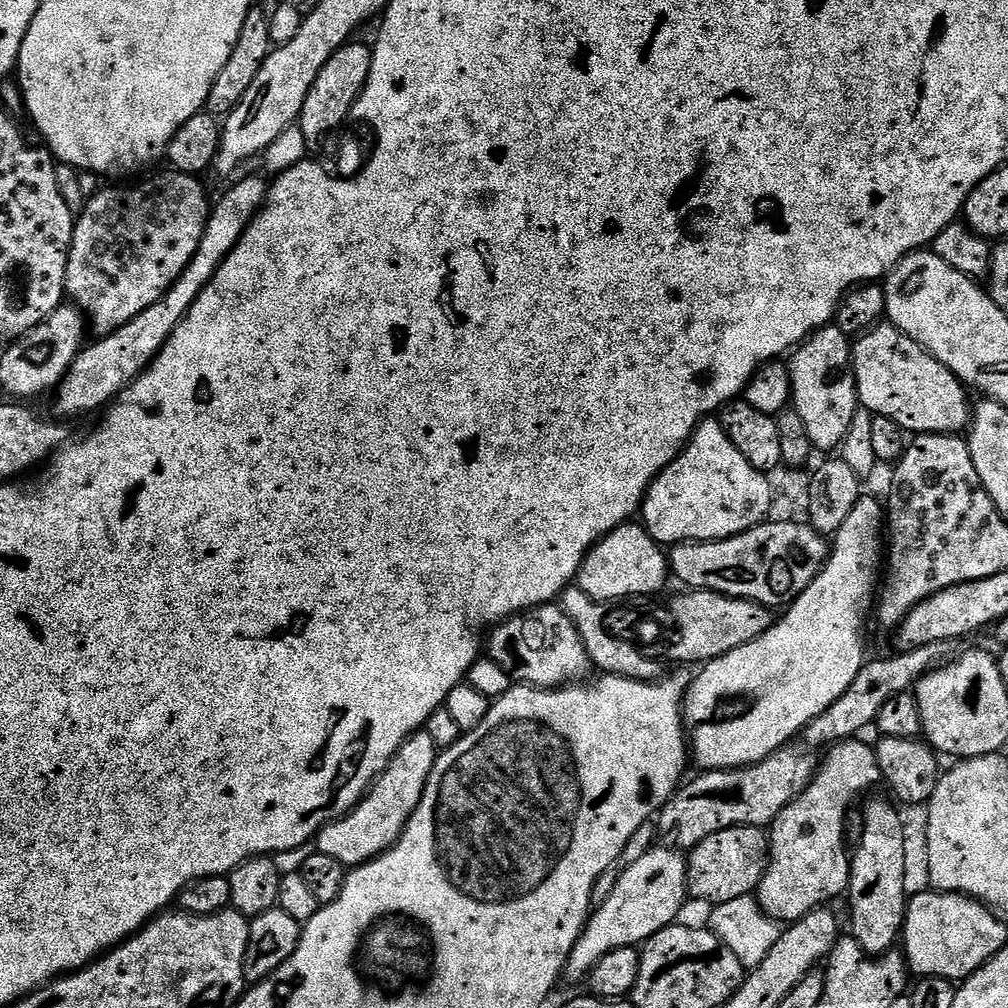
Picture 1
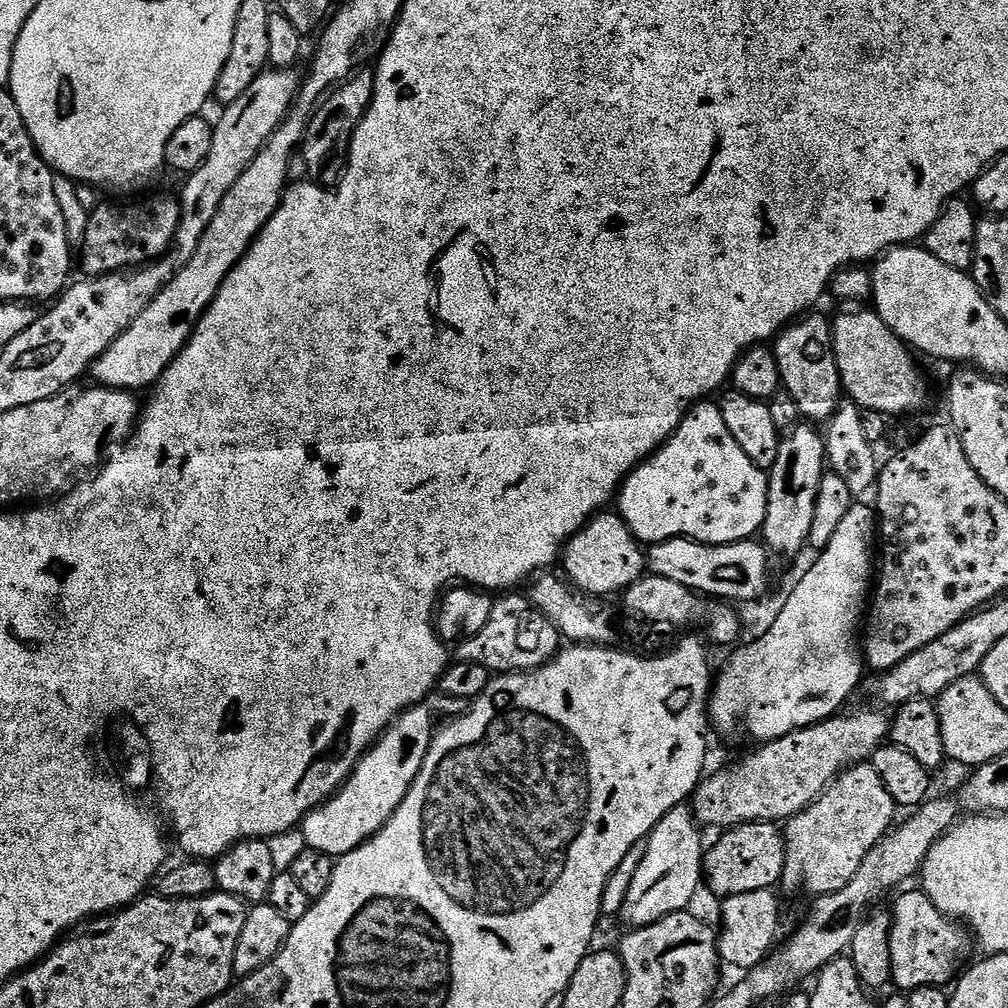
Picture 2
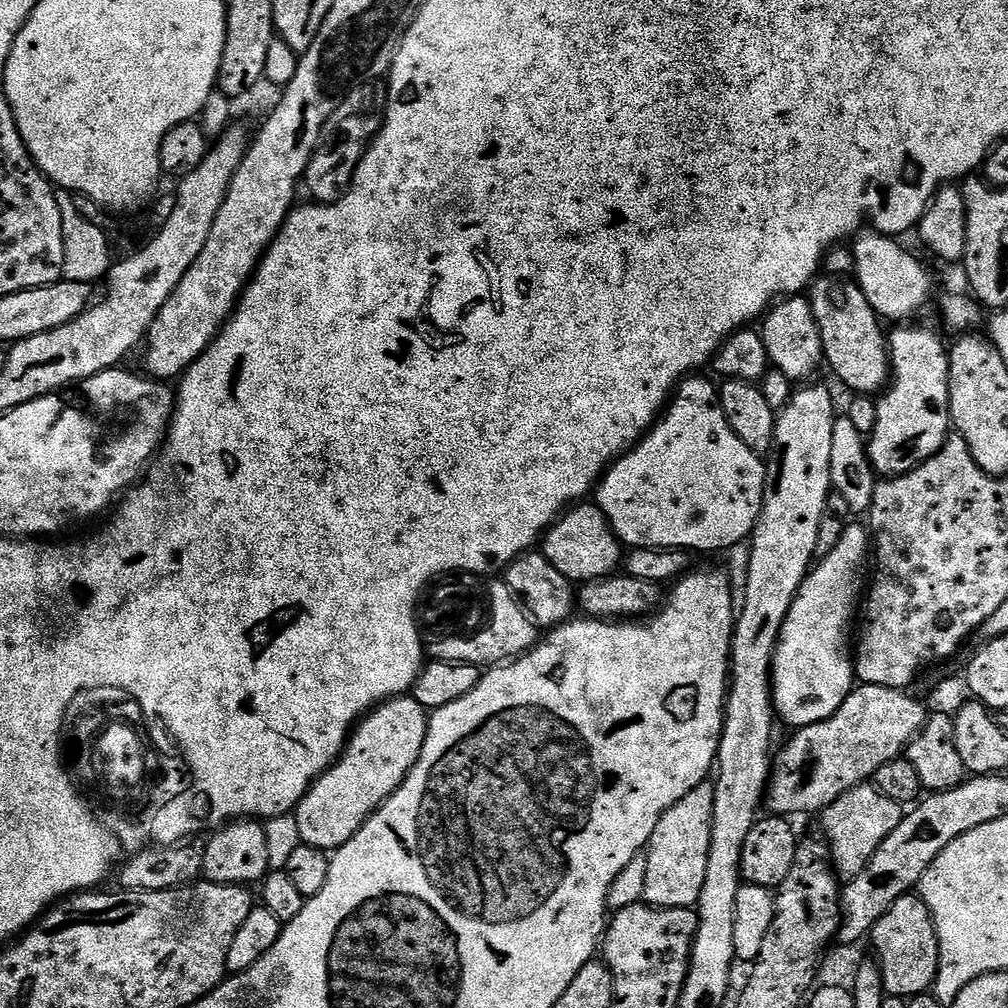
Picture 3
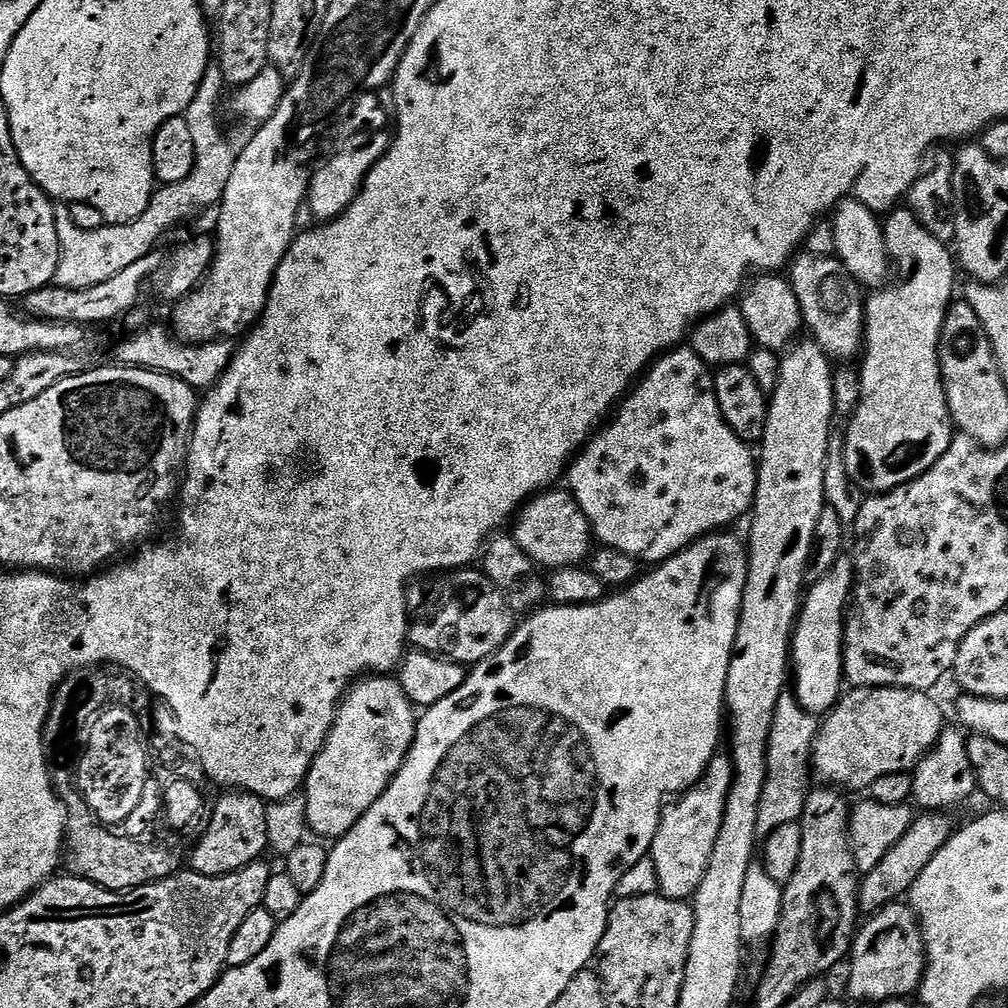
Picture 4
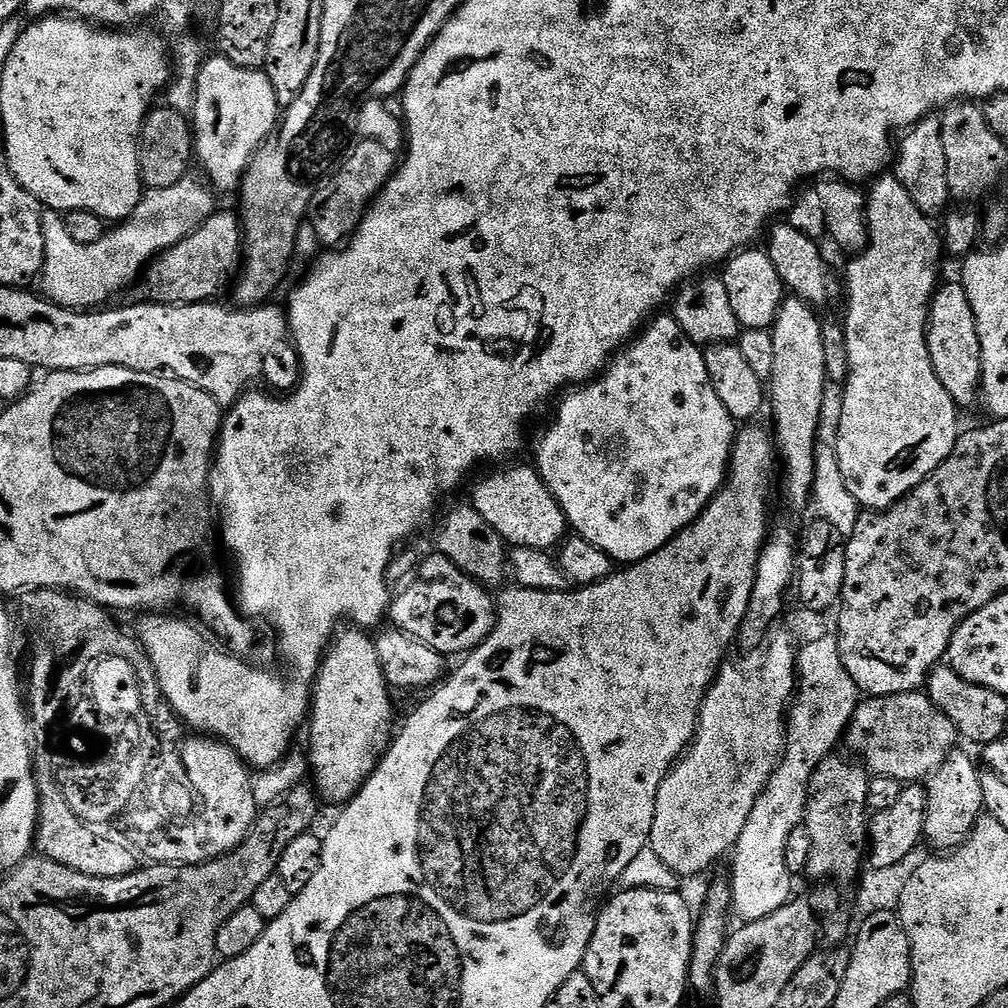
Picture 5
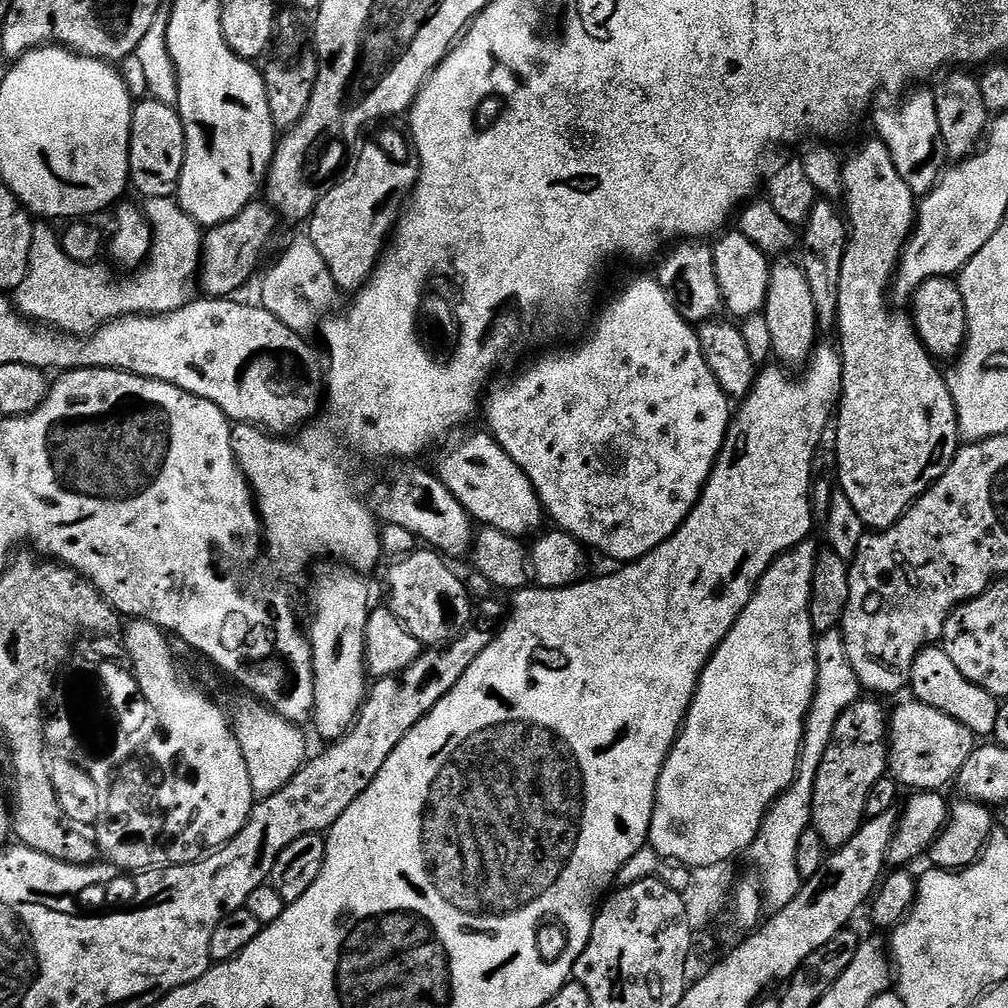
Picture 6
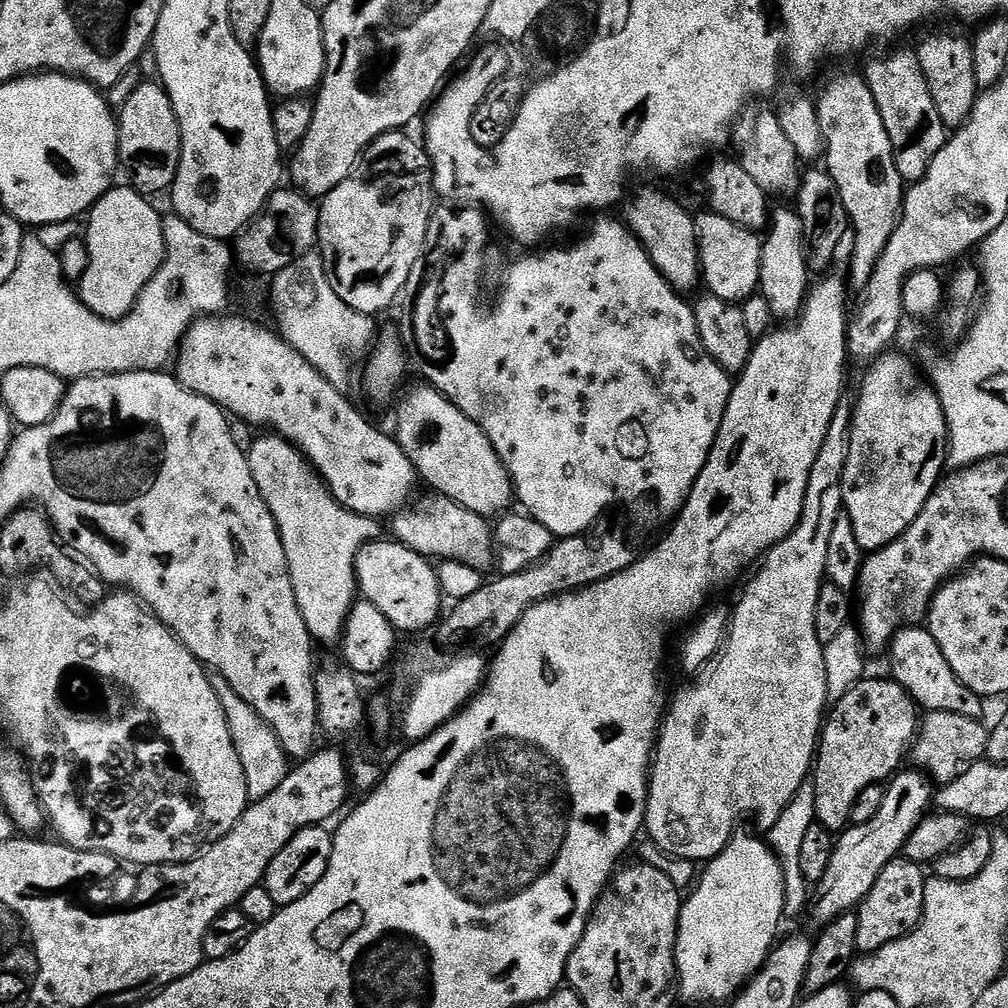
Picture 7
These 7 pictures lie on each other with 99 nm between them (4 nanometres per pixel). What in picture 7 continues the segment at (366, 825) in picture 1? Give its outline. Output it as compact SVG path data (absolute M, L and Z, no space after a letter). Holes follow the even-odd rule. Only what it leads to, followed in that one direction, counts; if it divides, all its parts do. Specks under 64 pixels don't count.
M257 436L260 437L257 440L255 437L246 449L250 474L254 474L254 483L276 519L302 622L306 622L313 641L337 643L346 631L352 605L358 599L356 559L364 544L381 535L381 521L358 516L342 507L304 453L283 436Z

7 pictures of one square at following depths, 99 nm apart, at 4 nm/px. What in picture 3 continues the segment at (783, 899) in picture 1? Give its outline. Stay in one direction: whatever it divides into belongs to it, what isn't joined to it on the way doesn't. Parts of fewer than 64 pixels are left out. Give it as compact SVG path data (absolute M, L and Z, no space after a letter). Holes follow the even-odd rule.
M871 783L850 789L824 809L822 836L830 845L830 859L837 877L844 882L858 878L858 874L866 870L870 858L874 858L878 846L882 846L882 842L886 842L886 838L894 834L894 826L898 826L905 814L901 804L886 798L886 794L879 792Z

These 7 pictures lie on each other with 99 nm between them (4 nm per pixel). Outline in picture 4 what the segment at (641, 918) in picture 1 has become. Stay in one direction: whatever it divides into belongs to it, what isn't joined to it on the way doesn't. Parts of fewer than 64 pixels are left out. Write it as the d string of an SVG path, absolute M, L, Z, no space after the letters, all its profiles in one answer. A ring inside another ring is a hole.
M717 754L708 763L708 769L700 777L698 783L683 793L677 804L669 803L665 807L658 826L658 834L652 843L650 859L654 862L654 870L658 870L659 895L671 900L691 901L698 886L702 882L702 874L706 874L706 866L710 862L710 854L714 854L714 842L718 842L718 830L722 830L722 818L726 810L726 798L732 785L732 762L727 755Z

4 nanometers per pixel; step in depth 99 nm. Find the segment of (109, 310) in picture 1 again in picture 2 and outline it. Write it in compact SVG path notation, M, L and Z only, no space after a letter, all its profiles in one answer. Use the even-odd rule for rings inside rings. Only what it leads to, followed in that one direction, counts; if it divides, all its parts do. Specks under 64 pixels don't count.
M156 196L153 200L140 200L137 204L101 203L90 213L82 237L84 268L89 277L99 278L135 270L167 254L176 238L180 225L179 199Z

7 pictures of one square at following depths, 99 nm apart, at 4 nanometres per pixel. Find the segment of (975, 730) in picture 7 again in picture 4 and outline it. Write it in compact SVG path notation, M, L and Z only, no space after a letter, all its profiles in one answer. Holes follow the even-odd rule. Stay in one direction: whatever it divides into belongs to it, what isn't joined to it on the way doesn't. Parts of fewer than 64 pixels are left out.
M852 688L841 695L836 707L823 717L820 730L816 735L816 744L812 748L812 772L821 785L835 786L840 790L849 790L848 788L860 788L867 790L877 778L882 778L886 774L898 774L899 772L911 772L916 764L928 753L930 749L938 742L942 730L946 727L944 712L931 700L928 692L919 692L909 688Z

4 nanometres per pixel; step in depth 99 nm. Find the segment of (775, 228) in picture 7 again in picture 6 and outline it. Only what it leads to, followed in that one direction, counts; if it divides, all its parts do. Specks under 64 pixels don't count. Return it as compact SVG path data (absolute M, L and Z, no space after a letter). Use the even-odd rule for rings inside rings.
M780 258L771 265L770 286L762 314L766 318L770 338L774 342L773 357L789 369L800 370L812 359L812 353L817 347L818 325L810 282L806 282L806 274L800 268L799 263L792 261L791 264L790 261L791 259L788 258Z

